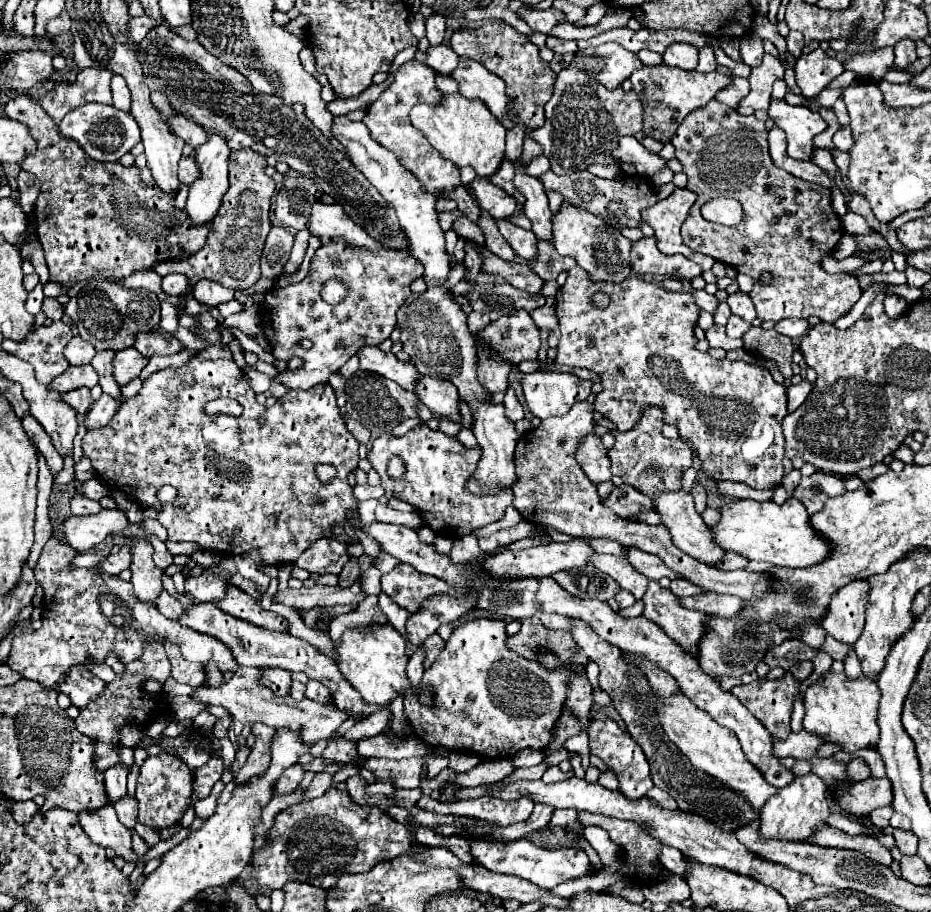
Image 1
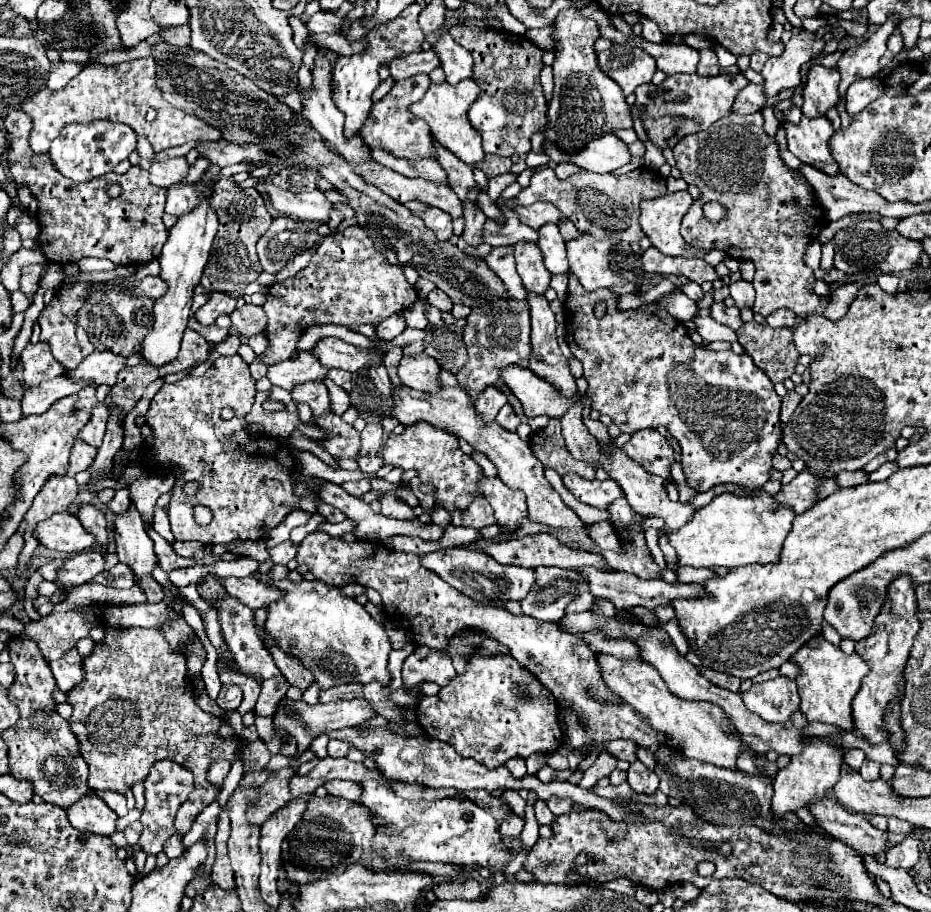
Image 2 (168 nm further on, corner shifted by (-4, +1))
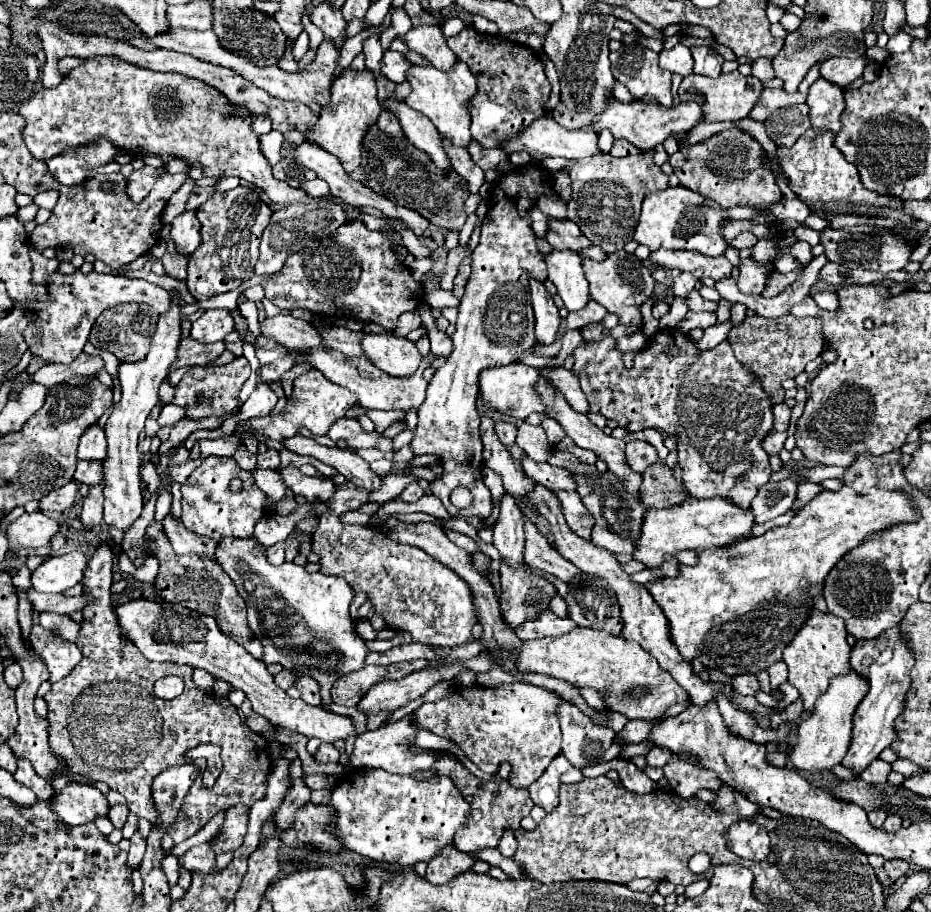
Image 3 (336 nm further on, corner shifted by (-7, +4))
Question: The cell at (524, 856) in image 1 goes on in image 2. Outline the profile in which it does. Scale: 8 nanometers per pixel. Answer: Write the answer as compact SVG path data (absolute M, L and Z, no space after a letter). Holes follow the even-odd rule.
M379 781L359 783L363 793L357 799L367 807L371 821L377 827L373 839L373 851L391 865L405 869L413 861L453 863L465 869L501 869L505 861L513 859L513 853L503 847L499 825L493 815L475 803L469 803L463 795L445 797L441 801L405 801L391 791L391 785Z

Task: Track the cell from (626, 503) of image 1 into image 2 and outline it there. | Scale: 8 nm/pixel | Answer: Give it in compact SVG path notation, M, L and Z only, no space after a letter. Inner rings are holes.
M567 473L563 475L563 485L575 495L575 499L597 509L605 509L613 499L621 497L621 489L617 487L617 483L613 483L613 479L589 481L585 477L579 477L577 473Z

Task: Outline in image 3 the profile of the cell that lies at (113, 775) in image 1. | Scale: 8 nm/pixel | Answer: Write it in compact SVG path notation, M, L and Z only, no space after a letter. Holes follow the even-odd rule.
M114 804L108 812L108 818L112 820L114 828L122 828L126 824L126 818L128 818L128 806L126 804Z

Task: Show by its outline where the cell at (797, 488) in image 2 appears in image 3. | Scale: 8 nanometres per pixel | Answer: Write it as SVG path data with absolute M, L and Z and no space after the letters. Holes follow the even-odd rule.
M794 480L768 482L760 486L756 498L752 500L752 512L756 516L756 524L768 522L790 510L798 494L798 484Z

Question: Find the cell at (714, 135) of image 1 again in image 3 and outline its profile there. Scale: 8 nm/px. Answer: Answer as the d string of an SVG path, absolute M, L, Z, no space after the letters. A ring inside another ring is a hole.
M734 126L722 134L714 134L712 138L700 144L680 148L676 154L670 156L670 164L674 166L674 174L680 178L682 186L700 192L702 196L714 198L722 208L734 208L734 206L758 208L760 214L754 218L758 224L772 224L772 222L778 224L778 220L770 220L766 212L772 204L782 200L782 194L764 158L766 152L762 144L748 132Z

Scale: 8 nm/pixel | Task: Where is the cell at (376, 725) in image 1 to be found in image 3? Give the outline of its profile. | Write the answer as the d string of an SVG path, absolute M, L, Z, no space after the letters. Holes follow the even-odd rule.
M322 744L316 752L316 760L320 760L320 762L338 762L340 752L336 750L334 744Z

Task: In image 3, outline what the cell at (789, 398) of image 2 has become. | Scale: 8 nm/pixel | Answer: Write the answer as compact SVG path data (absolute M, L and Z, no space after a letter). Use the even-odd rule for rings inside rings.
M784 402L782 404L776 404L774 406L774 430L776 432L786 432L788 422L790 422L790 416L792 416L792 410Z

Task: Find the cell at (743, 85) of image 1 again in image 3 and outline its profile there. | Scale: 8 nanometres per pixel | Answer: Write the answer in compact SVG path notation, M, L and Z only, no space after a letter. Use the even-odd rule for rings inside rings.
M764 88L760 94L760 100L754 104L750 118L756 122L764 122L774 110L778 108L786 108L786 106L796 106L806 102L806 94L802 92L794 92L788 94L784 90L776 90L776 88Z

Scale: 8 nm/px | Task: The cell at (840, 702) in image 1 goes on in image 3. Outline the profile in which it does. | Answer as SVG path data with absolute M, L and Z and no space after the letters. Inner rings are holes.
M812 610L812 616L806 620L802 630L794 636L794 640L784 648L784 662L788 666L788 682L800 692L804 708L812 712L816 698L828 688L830 680L840 674L848 674L852 668L848 664L852 646L846 642L846 626L834 614L822 614Z

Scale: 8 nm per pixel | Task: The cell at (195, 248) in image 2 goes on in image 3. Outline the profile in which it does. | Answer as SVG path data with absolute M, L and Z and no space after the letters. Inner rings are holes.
M176 290L170 292L172 296L172 306L164 316L158 318L156 332L152 334L150 340L150 350L148 356L140 362L124 362L120 366L120 384L122 384L122 402L120 406L112 412L112 416L106 422L106 440L108 440L108 454L104 460L104 522L108 526L120 528L122 532L130 530L132 524L140 518L142 514L142 486L140 486L140 454L138 454L138 434L144 430L144 422L150 414L150 410L158 402L158 388L162 380L168 376L170 366L176 362L176 352L178 344L182 338L182 310L184 310L184 300Z

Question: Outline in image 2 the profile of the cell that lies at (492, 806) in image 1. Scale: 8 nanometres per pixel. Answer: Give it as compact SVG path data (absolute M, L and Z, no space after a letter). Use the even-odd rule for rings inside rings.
M511 813L509 819L505 821L505 825L499 827L499 833L501 833L501 837L503 837L505 841L507 841L507 839L513 839L513 837L519 837L521 831L523 831L523 825L525 825L525 819L521 819L521 817L517 817L515 813Z

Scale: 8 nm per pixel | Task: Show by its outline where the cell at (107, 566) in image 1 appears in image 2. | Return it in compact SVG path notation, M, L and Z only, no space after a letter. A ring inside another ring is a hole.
M83 551L71 555L57 571L55 585L61 589L71 589L89 583L105 567L105 557L99 551Z

